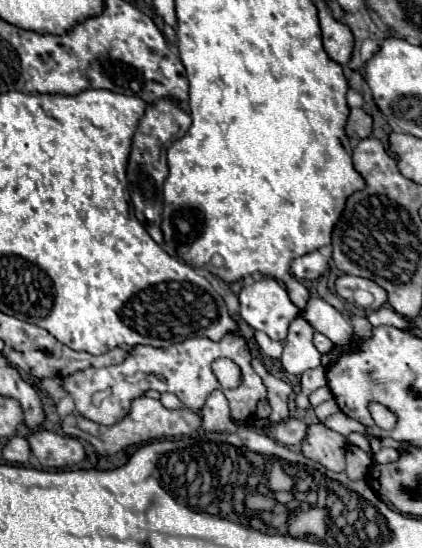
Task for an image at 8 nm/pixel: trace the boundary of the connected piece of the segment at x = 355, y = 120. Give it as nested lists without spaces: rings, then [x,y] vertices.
[[[354,108],[350,112],[348,124],[346,124],[346,134],[350,140],[364,140],[370,138],[370,130],[372,130],[372,118],[362,110],[362,108]]]

